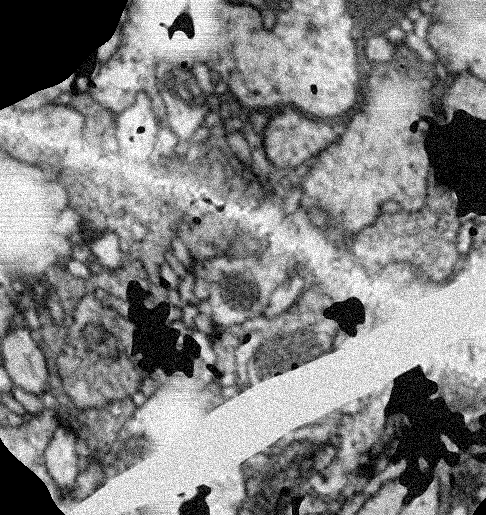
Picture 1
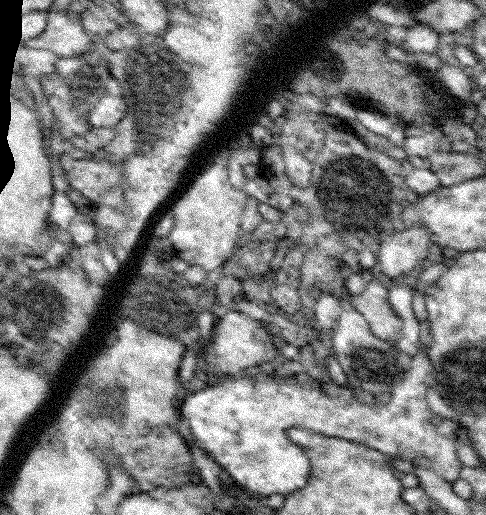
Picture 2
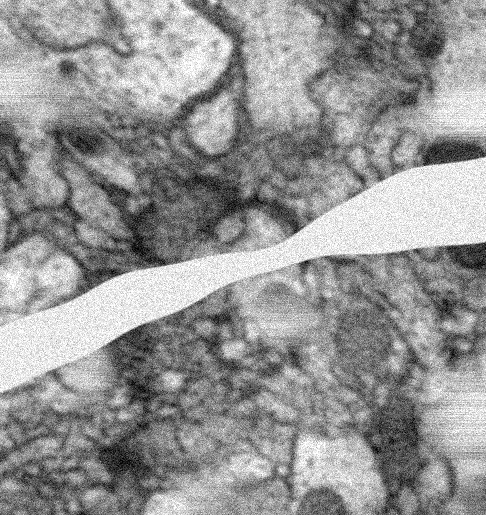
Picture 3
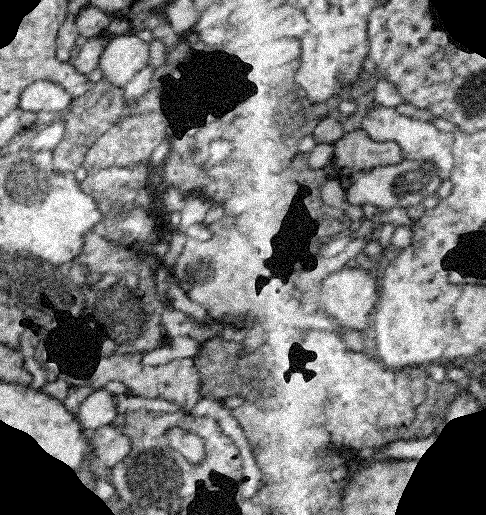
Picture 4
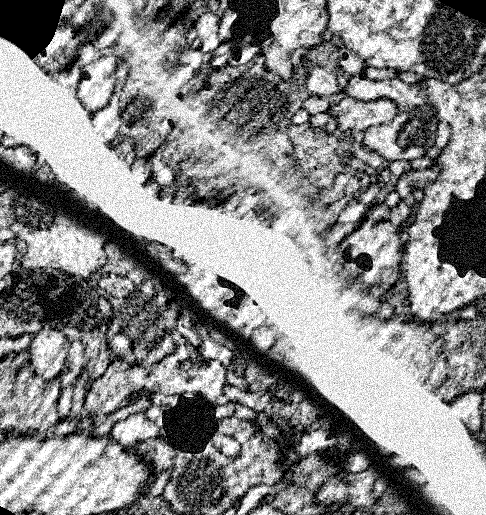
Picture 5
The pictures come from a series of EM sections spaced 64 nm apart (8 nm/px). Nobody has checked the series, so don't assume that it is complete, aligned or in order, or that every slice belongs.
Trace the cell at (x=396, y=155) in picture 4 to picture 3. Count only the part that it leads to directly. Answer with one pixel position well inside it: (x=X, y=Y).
(x=92, y=202)

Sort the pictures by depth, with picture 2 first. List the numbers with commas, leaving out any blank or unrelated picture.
2, 5, 4, 3, 1

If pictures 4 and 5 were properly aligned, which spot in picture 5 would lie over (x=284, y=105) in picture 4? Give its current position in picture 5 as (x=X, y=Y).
(x=261, y=96)

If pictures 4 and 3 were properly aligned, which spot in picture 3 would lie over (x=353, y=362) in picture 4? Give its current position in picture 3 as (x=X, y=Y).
(x=254, y=67)

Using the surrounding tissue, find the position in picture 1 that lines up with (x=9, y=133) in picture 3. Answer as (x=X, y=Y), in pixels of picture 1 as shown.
(x=125, y=32)

